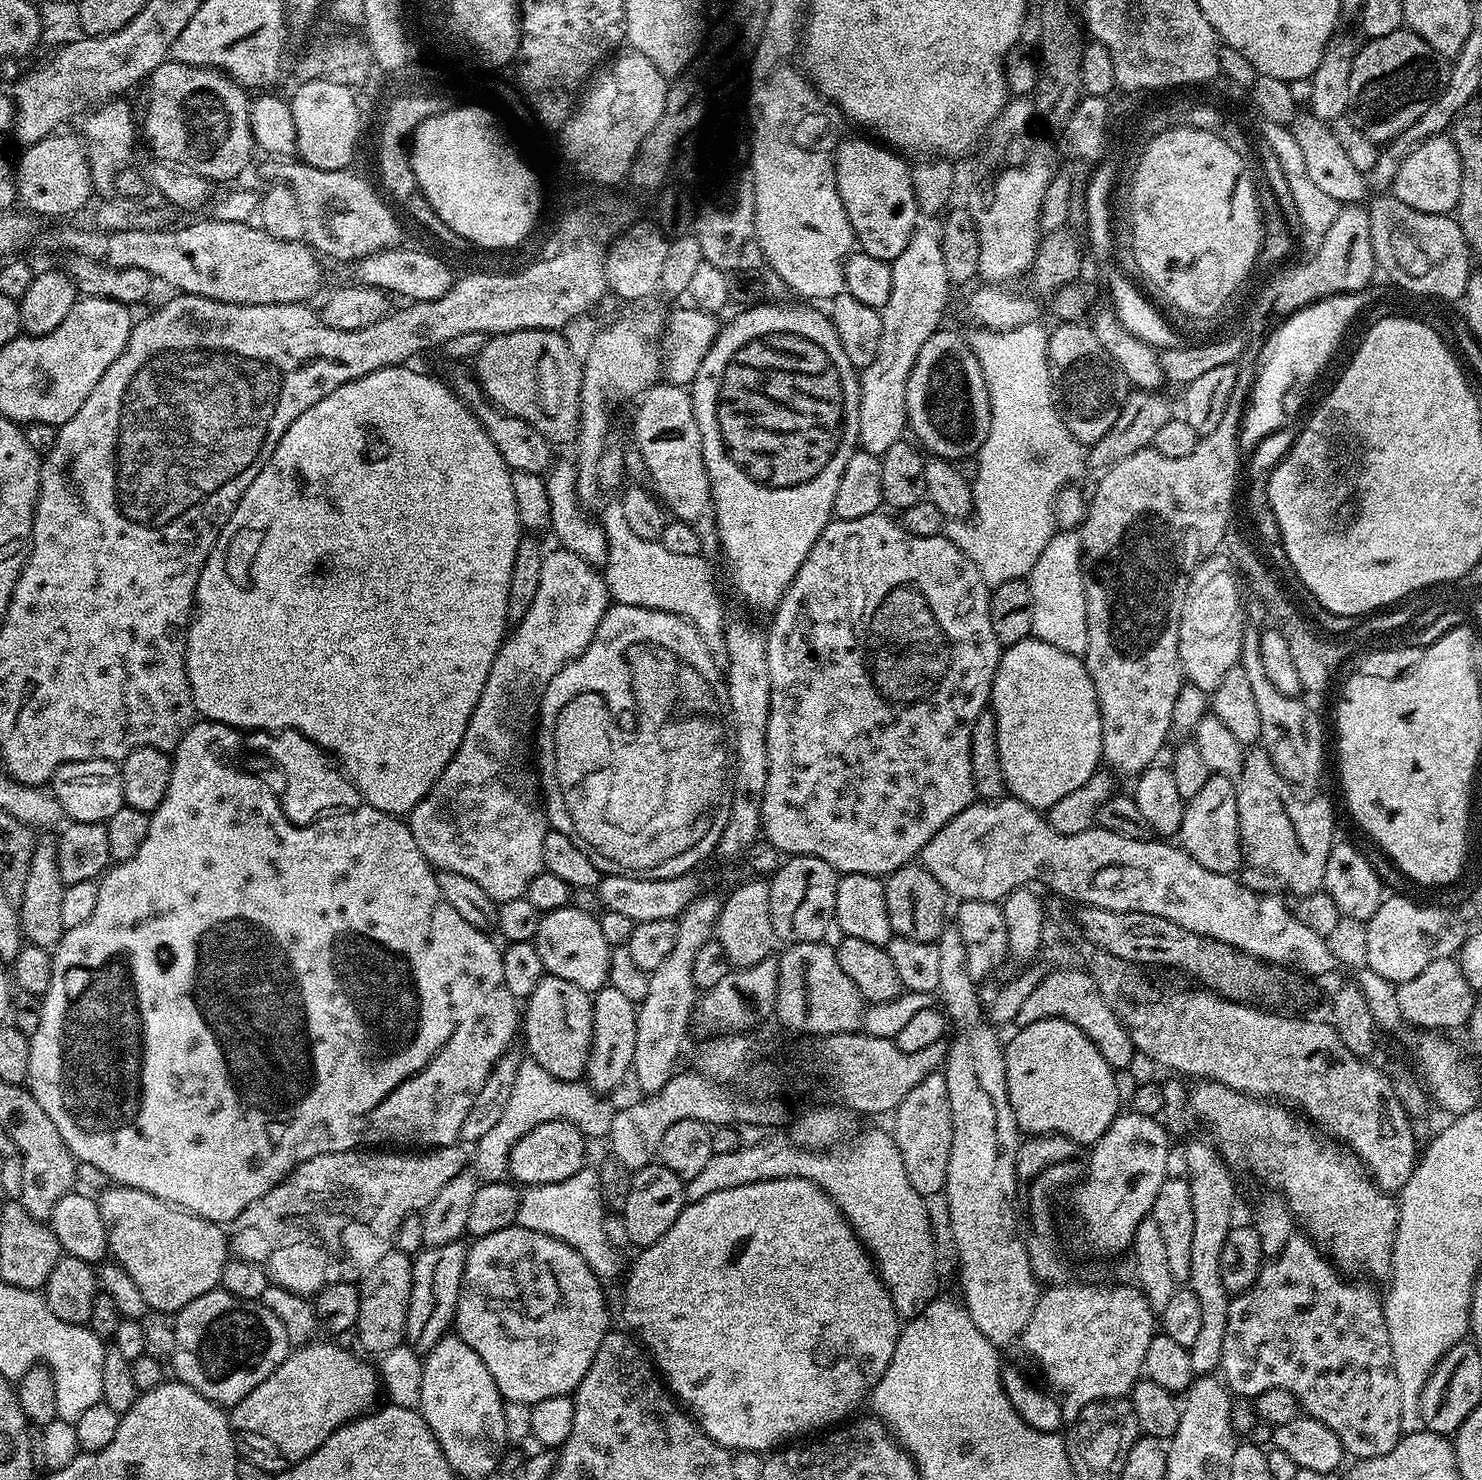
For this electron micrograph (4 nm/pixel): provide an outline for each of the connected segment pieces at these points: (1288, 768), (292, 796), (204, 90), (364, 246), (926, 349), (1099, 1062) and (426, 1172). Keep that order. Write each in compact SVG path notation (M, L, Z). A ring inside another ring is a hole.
M1245 627L1244 645L1240 651L1239 667L1246 670L1246 678L1258 706L1260 739L1265 752L1280 771L1283 780L1293 786L1316 784L1320 780L1320 771L1324 768L1324 728L1320 720L1303 704L1300 696L1287 696L1270 683L1262 666L1262 654L1258 654L1258 642L1261 629Z
M293 728L249 731L246 744L247 747L248 744L252 747L253 753L267 758L271 763L273 760L280 767L280 772L284 775L284 792L279 793L280 805L290 822L312 824L320 813L332 814L337 810L361 807L360 792L356 785L329 759L323 748L319 748L313 740L308 740Z
M165 62L154 69L146 81L148 87L148 109L142 120L142 140L152 147L156 160L169 160L181 164L191 172L197 172L207 180L232 180L244 172L252 160L254 145L250 130L248 106L250 96L235 80L215 68L190 68L175 62Z
M272 158L267 162L269 164L260 168L261 174L268 182L282 181L283 187L294 192L302 213L304 240L321 257L355 262L401 243L400 224L395 214L384 205L385 197L375 187L372 189L362 177L355 176L352 170L318 170L292 158Z
M941 330L926 338L926 346L922 346L918 362L914 362L914 370L910 370L906 406L908 428L917 436L915 439L925 453L953 462L967 460L979 453L982 442L986 442L986 434L990 434L990 394L986 390L986 378L982 378L982 366L978 366L978 358L974 358L963 335Z
M1039 1020L1033 1024L1025 1024L1015 1029L1012 1041L1007 1041L1004 1048L1006 1062L1006 1086L1012 1113L1016 1119L1017 1129L1029 1137L1055 1134L1065 1136L1078 1146L1095 1144L1102 1134L1121 1115L1120 1094L1122 1088L1116 1084L1116 1072L1102 1058L1098 1046L1065 1020Z
M455 1144L404 1154L402 1150L359 1148L307 1159L231 1221L229 1251L237 1259L252 1263L262 1264L268 1259L266 1266L275 1285L303 1296L315 1295L326 1285L357 1283L391 1249L401 1222L426 1210L445 1184L467 1169L470 1156L464 1149Z

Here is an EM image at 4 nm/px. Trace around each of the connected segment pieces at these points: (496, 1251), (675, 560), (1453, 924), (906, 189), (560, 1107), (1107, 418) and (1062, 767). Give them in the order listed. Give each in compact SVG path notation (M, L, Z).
M519 1226L498 1230L498 1234L475 1237L468 1244L464 1273L460 1283L460 1296L456 1299L454 1332L455 1335L462 1338L462 1342L466 1342L466 1346L470 1346L470 1350L474 1350L474 1354L478 1354L478 1358L482 1358L482 1362L486 1362L486 1370L490 1370L501 1396L507 1403L531 1406L542 1402L542 1398L567 1396L575 1393L582 1378L586 1378L586 1370L590 1370L590 1362L594 1362L594 1354L598 1350L602 1338L610 1331L608 1300L604 1297L604 1288L605 1285L596 1277L594 1270L590 1270L590 1266L584 1261L582 1254L578 1254L578 1250L574 1250L566 1242Z
M620 503L606 504L603 505L604 513L598 516L598 523L603 528L608 543L608 557L602 575L608 586L609 597L618 604L653 608L681 616L694 625L696 633L702 637L709 654L714 658L716 667L727 669L724 604L716 593L712 568L703 560L704 556L673 554L659 540L638 538L638 534L630 530Z
M1392 896L1380 901L1378 910L1364 924L1366 967L1382 974L1394 985L1418 978L1430 962L1451 960L1457 955L1466 935L1464 920L1448 908L1436 904L1415 904L1404 896Z
M845 139L839 145L836 181L859 251L870 254L870 258L891 262L898 258L898 254L902 254L902 250L906 250L918 227L912 169L909 161L904 161L907 159L899 151L875 139L864 139L868 140Z
M531 1058L521 1059L514 1090L511 1091L502 1118L474 1144L474 1150L476 1150L476 1156L474 1152L475 1175L484 1182L505 1179L508 1176L510 1150L525 1134L534 1130L534 1126L542 1122L564 1119L577 1125L585 1137L607 1137L610 1126L613 1125L616 1110L606 1100L609 1099L593 1091L587 1081L573 1082L554 1078L554 1074L542 1070L538 1062L534 1062Z
M1060 322L1055 326L1057 328L1051 329L1048 338L1048 369L1058 411L1076 441L1091 446L1118 422L1118 414L1128 400L1130 385L1114 358L1102 350L1087 323Z
M1029 638L1009 644L1001 651L998 670L994 674L992 683L992 699L990 701L991 711L996 713L996 729L998 730L998 758L1002 762L1002 774L1008 787L1011 799L1026 802L1026 806L1037 810L1047 810L1054 806L1054 802L1066 798L1066 794L1071 794L1073 790L1078 790L1087 782L1094 773L1101 767L1104 751L1102 750L1102 718L1100 717L1100 707L1098 698L1094 690L1094 682L1088 673L1088 667L1083 659L1074 654L1068 654L1065 650L1050 645L1037 638Z

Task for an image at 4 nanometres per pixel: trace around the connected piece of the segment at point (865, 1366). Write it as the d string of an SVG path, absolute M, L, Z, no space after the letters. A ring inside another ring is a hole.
M802 1178L763 1180L750 1186L734 1186L734 1190L718 1190L718 1194L706 1194L706 1198L685 1203L674 1226L670 1226L670 1230L666 1230L658 1242L639 1249L635 1254L636 1261L633 1264L631 1261L623 1281L627 1327L635 1333L647 1355L654 1361L671 1395L687 1409L701 1430L722 1446L739 1452L768 1454L795 1441L792 1440L795 1436L807 1437L847 1421L853 1415L851 1412L863 1400L865 1403L871 1397L872 1388L880 1381L882 1374L886 1374L890 1358L894 1358L894 1346L900 1337L902 1320L896 1313L891 1294L877 1275L873 1258L840 1213L839 1206L814 1182Z

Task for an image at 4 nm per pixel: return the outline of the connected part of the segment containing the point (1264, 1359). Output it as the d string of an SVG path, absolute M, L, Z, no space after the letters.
M1294 1234L1278 1255L1271 1257L1263 1266L1250 1290L1235 1293L1228 1301L1226 1314L1226 1338L1222 1338L1222 1358L1219 1371L1229 1393L1236 1396L1255 1398L1262 1390L1290 1390L1301 1409L1318 1422L1330 1426L1338 1434L1345 1453L1356 1460L1369 1460L1375 1456L1385 1456L1394 1450L1402 1435L1402 1386L1398 1386L1398 1374L1394 1370L1394 1354L1390 1346L1390 1330L1386 1326L1386 1314L1381 1293L1376 1293L1368 1284L1351 1284L1340 1269L1307 1234Z

